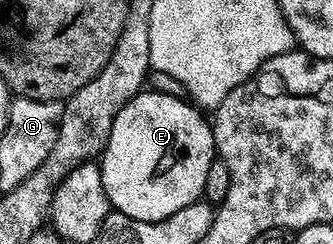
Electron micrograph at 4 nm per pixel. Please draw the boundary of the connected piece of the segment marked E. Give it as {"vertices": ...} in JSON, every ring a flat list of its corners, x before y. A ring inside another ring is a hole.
{"vertices":[[148,88,118,112,98,165,111,209,134,220,157,222,204,198,210,164,217,161,212,123,191,101]]}

